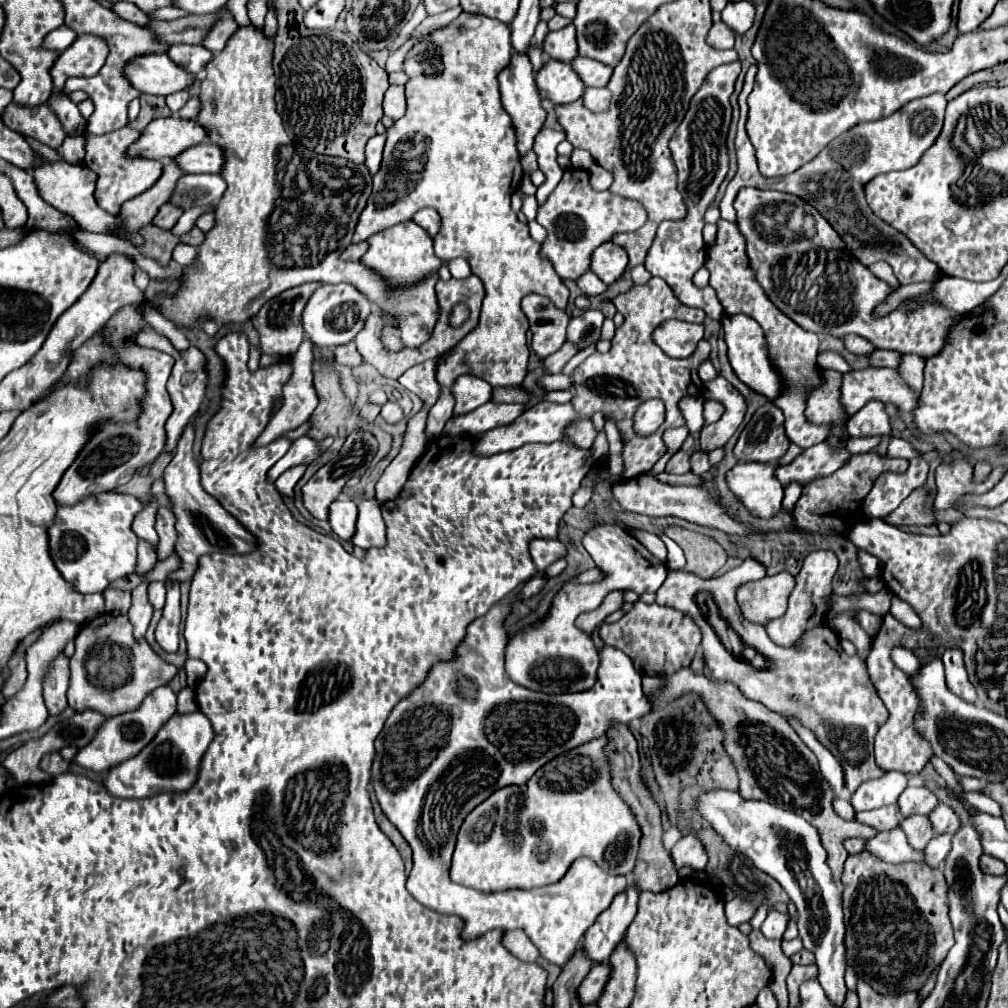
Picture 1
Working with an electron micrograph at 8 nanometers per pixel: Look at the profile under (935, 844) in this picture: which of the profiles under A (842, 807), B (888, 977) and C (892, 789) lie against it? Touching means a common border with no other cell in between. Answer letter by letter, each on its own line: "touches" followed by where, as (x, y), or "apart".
A: apart
B: touches (930, 865)
C: apart

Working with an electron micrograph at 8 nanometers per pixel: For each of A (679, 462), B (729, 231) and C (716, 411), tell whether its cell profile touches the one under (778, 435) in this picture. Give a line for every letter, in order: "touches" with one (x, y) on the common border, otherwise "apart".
A: apart
B: touches (783, 421)
C: apart

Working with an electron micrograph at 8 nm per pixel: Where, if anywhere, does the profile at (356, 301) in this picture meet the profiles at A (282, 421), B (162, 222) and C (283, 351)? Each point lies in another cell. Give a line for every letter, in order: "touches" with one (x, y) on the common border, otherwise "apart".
A: touches (310, 340)
B: apart
C: touches (303, 310)

